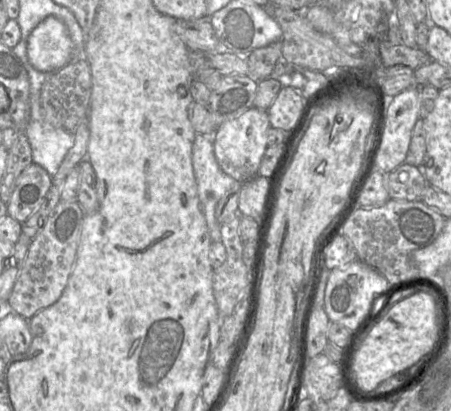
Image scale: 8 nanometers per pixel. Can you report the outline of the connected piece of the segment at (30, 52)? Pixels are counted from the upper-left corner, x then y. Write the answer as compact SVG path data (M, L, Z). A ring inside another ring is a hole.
M55 16L41 21L28 37L27 55L38 71L54 73L75 58L75 47L66 25Z

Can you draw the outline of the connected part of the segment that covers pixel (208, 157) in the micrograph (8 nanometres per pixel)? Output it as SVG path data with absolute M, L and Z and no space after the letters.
M196 134L192 146L192 166L197 185L197 194L200 202L201 210L204 214L207 227L212 241L219 241L218 224L215 218L215 208L220 199L235 185L243 182L238 182L231 176L224 173L214 154L213 136L206 134Z

